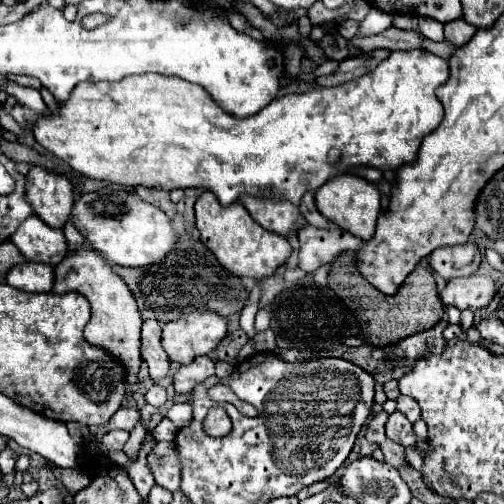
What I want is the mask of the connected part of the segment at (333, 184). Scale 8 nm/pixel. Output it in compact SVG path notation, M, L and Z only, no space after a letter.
M339 174L333 176L331 180L327 180L327 184L323 184L317 192L315 192L315 202L319 212L331 220L333 224L337 224L341 230L351 232L353 236L361 238L361 240L371 240L375 234L375 222L381 210L379 204L379 190L375 188L375 184L367 182L365 178L353 176L353 174Z

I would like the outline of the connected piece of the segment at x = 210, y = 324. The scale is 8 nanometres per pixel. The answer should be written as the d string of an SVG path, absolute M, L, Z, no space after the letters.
M191 312L191 314L183 314L179 320L167 322L163 326L163 348L165 348L165 352L167 352L167 356L169 356L171 362L189 364L197 356L215 350L215 346L227 334L227 324L229 324L229 320L223 318L223 316L217 316L215 312Z

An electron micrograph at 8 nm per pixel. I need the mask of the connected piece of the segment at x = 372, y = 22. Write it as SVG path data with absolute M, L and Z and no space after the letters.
M371 8L367 18L363 22L359 22L359 34L371 36L371 34L379 34L391 26L393 26L393 14L385 14L385 12Z

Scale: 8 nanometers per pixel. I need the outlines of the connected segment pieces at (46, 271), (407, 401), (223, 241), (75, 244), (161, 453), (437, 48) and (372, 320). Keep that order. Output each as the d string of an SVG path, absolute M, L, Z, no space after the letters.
M23 262L11 268L7 274L7 284L25 292L51 292L55 282L55 268L49 264Z
M401 394L397 398L397 410L403 412L411 422L417 422L421 418L421 408L419 408L419 404L411 396L403 396Z
M203 192L195 202L195 218L197 228L201 232L203 244L215 252L217 260L233 272L239 278L251 278L251 280L263 280L275 274L275 270L285 264L289 254L293 252L289 240L281 234L265 230L261 224L257 224L251 214L243 208L243 204L233 202L229 206L221 206L213 192Z
M71 220L65 224L63 231L68 243L68 249L71 250L71 252L73 252L75 248L81 248L83 244L87 244L85 238L81 236L81 233L75 228Z
M157 442L153 452L147 456L149 468L155 482L171 492L179 490L179 458L175 456L173 442Z
M423 40L421 48L425 48L427 52L433 52L435 56L441 56L441 58L449 58L451 52L455 52L455 46L449 44L449 42L431 42L431 40Z
M341 254L333 264L329 272L329 288L345 302L345 306L357 316L361 332L365 342L369 342L375 348L383 348L389 344L395 344L407 336L413 336L417 332L423 332L427 328L433 328L445 314L445 306L437 294L435 278L425 266L417 266L399 292L395 296L385 296L377 288L373 288L355 266L355 260L351 254Z

